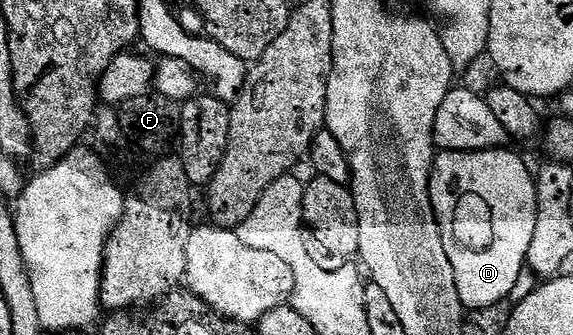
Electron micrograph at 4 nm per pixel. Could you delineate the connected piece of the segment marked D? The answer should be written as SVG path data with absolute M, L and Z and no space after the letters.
M506 147L486 148L480 152L444 152L436 155L431 166L431 205L441 230L441 238L445 242L445 254L449 258L449 266L453 266L453 278L457 282L457 294L461 298L464 309L492 308L494 309L513 290L521 270L527 267L529 242L533 242L533 230L537 226L537 194L535 193L535 176L527 169L527 164L515 152L506 152Z

